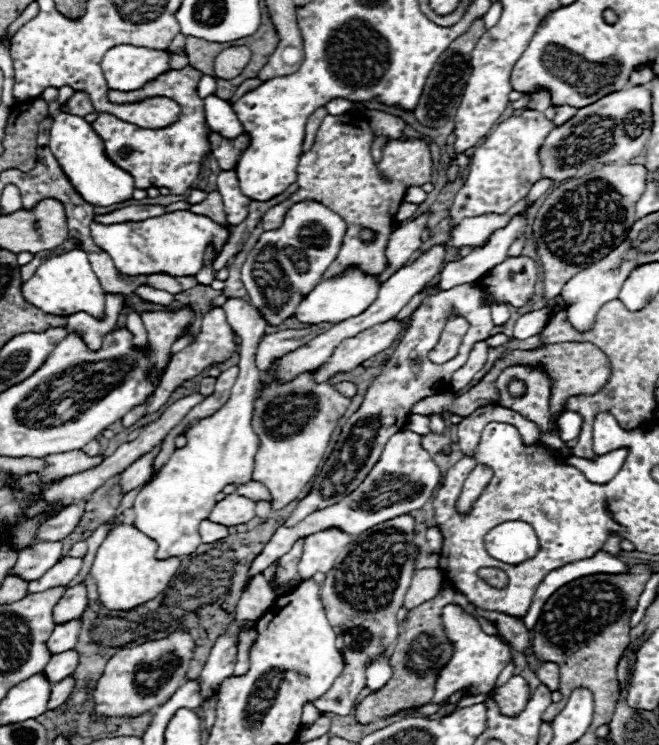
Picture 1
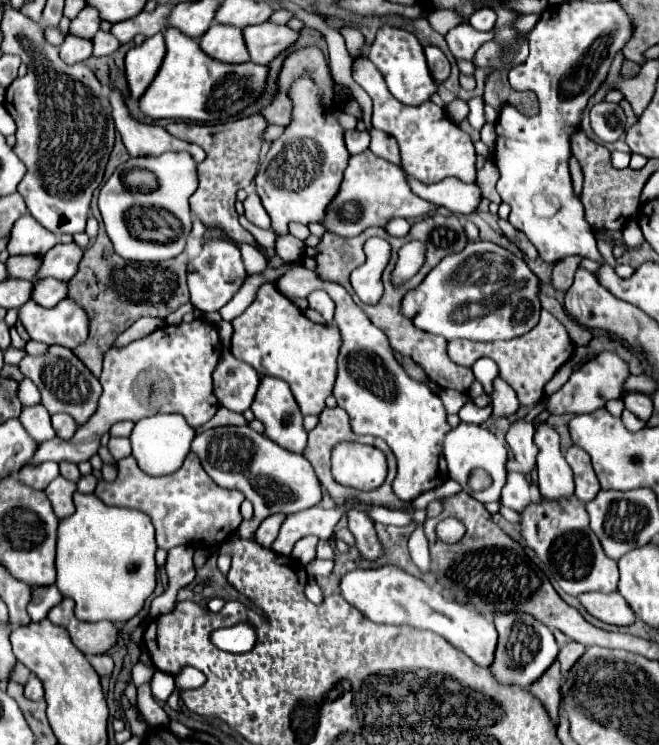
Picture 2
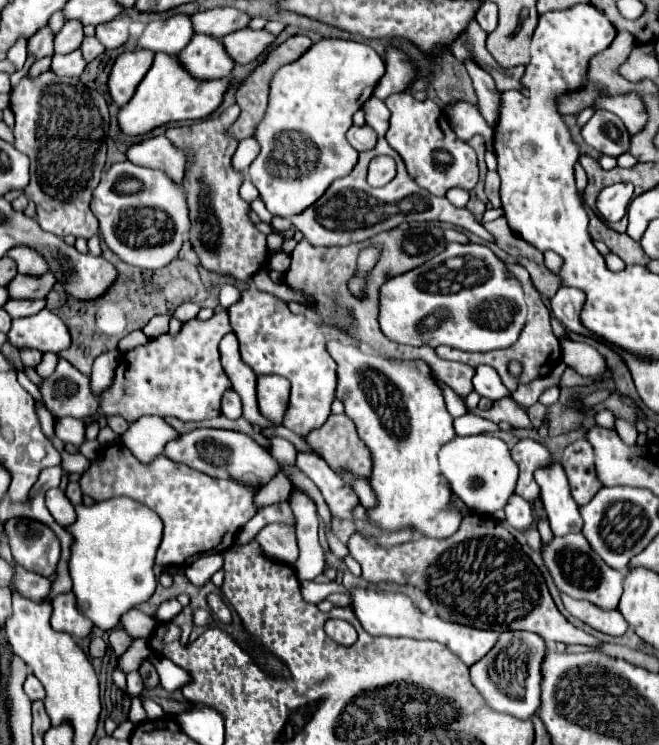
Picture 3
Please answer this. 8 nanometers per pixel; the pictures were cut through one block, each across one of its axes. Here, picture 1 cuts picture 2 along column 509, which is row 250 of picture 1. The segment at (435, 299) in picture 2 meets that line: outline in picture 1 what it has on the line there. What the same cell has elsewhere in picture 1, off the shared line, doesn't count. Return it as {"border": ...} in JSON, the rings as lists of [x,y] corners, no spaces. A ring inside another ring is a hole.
{"border":[[[316,200],[294,204],[286,212],[282,228],[262,232],[256,246],[248,252],[242,264],[242,282],[250,304],[262,312],[268,324],[276,326],[290,318],[300,300],[320,284],[324,270],[334,262],[342,248],[344,234],[346,222]]]}

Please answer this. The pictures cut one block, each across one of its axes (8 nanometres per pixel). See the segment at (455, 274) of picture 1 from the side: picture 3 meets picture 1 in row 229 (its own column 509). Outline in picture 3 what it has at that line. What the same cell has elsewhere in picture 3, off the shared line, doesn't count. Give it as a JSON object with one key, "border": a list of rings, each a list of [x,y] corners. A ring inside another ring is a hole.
{"border":[[[514,494],[514,496],[510,498],[510,502],[508,502],[508,506],[504,508],[504,512],[506,512],[506,522],[508,522],[512,528],[516,528],[518,532],[528,530],[528,528],[532,526],[532,522],[534,522],[532,506],[530,506],[524,498],[520,498],[518,494]]]}

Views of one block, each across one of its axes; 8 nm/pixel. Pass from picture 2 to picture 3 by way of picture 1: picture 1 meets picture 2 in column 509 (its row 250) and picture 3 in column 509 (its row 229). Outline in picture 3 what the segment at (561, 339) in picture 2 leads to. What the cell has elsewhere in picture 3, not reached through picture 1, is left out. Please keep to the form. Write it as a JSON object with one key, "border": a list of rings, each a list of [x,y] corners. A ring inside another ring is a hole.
{"border":[[[506,264],[508,266],[508,274],[512,274],[512,278],[516,278],[522,288],[524,288],[524,294],[526,294],[526,304],[528,304],[528,322],[524,324],[524,330],[520,332],[520,338],[514,346],[510,348],[504,348],[504,350],[492,350],[492,352],[462,352],[462,350],[456,350],[456,348],[450,348],[450,346],[438,346],[436,352],[440,358],[444,360],[454,360],[454,362],[464,362],[464,364],[470,364],[470,366],[482,366],[482,364],[488,364],[492,366],[500,378],[502,378],[502,384],[514,392],[518,388],[518,384],[528,384],[536,378],[542,378],[542,368],[544,368],[544,376],[550,374],[550,370],[554,368],[556,362],[560,362],[560,342],[558,338],[554,336],[552,332],[552,326],[550,326],[550,310],[544,306],[540,294],[534,290],[532,282],[530,282],[530,276],[528,272],[520,266],[520,264]],[[510,360],[518,360],[522,364],[522,372],[518,376],[510,374],[508,370],[508,364]]]}

